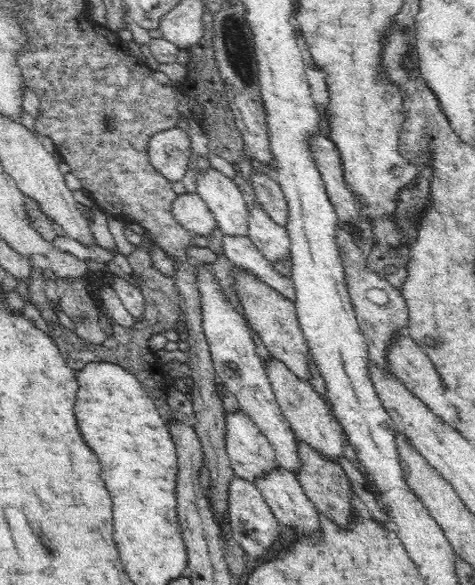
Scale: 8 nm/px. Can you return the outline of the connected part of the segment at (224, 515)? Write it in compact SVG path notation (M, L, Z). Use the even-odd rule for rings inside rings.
M54 20L56 24L54 24L54 34L58 36L58 40L52 40L52 50L48 50L52 52L52 54L45 54L44 52L47 50L37 50L37 47L35 45L34 40L31 40L31 35L28 35L28 46L24 46L24 54L20 54L20 69L24 70L24 84L25 87L33 91L40 102L40 114L36 116L35 119L35 127L34 130L40 135L40 136L48 136L53 140L53 144L55 145L55 150L58 151L62 156L63 160L69 165L71 168L71 172L82 181L83 186L91 196L95 200L95 202L100 203L101 206L105 207L107 212L110 215L114 215L116 217L124 218L126 221L128 221L129 224L133 225L135 228L138 229L144 229L148 231L148 234L150 234L150 237L152 237L153 242L156 242L156 246L162 250L162 252L166 253L166 256L170 258L174 262L174 288L176 289L176 294L178 298L178 308L180 309L181 314L181 320L184 323L184 330L188 330L188 359L187 364L192 369L192 373L190 376L189 384L191 388L191 393L189 395L190 400L192 402L192 410L194 410L196 415L196 424L195 424L195 432L199 436L199 440L203 449L204 453L204 466L206 466L206 469L209 471L210 476L210 486L207 489L208 490L208 500L209 504L211 505L211 511L213 512L214 518L216 518L216 522L218 523L218 526L220 526L220 530L222 530L225 527L225 521L228 518L228 512L229 512L229 482L235 477L235 474L233 473L233 469L231 466L231 463L229 462L229 456L228 453L226 453L225 448L225 435L226 435L226 414L225 409L222 406L222 401L220 400L220 386L216 386L216 378L215 378L215 370L213 367L212 357L209 351L209 344L206 340L204 329L202 328L202 321L201 321L201 305L202 305L202 295L200 294L199 287L198 287L198 270L199 266L201 265L201 262L192 261L192 264L190 264L190 257L188 257L188 250L190 250L190 246L194 244L196 246L196 238L193 238L194 234L186 230L176 219L172 216L172 207L171 204L176 200L176 192L172 190L172 183L168 181L166 177L164 177L163 174L160 174L160 172L156 171L154 167L151 165L151 162L149 161L148 151L147 151L147 141L149 140L150 136L153 134L156 134L158 131L166 130L166 129L173 129L176 127L176 124L179 122L179 116L181 115L179 113L179 110L177 109L178 102L180 102L180 98L182 98L182 94L180 94L180 91L176 87L167 86L165 84L162 84L157 81L157 78L155 76L155 71L153 71L147 64L149 61L147 56L146 60L140 60L138 58L138 54L140 54L140 44L135 43L135 41L132 41L131 43L126 42L126 40L123 40L120 38L120 36L117 35L117 32L112 31L113 37L112 39L105 40L104 35L96 34L95 33L95 26L90 26L88 28L83 28L78 26L78 28L70 28L70 32L66 30L62 30L62 26L60 26L60 20ZM60 74L68 74L70 76L70 86L66 88L60 88ZM59 89L62 90L64 95L67 97L67 99L64 101L64 104L62 102L58 102L59 106L54 106L54 104L57 104L57 94L59 93ZM85 94L96 94L98 95L98 100L102 100L104 102L103 108L98 108L98 110L94 110L94 108L76 108L73 107L73 103L79 98L80 95ZM100 114L102 116L106 115L105 122L102 122L100 120Z

